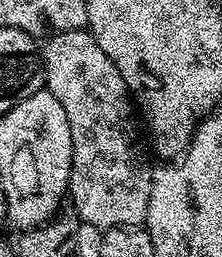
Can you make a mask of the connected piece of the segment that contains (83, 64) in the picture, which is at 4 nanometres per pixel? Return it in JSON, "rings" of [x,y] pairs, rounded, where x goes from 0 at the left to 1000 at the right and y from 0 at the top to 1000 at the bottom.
{"rings":[[[392,117],[243,125],[203,163],[185,187],[185,222],[203,245],[203,342],[257,385],[266,412],[284,412],[284,444],[302,444],[302,490],[320,490],[329,626],[302,763],[315,782],[329,774],[324,821],[378,868],[446,879],[464,895],[649,875],[662,802],[680,786],[689,654],[635,580],[635,545],[617,533],[626,467],[608,447],[608,405],[518,241],[464,210],[464,179],[446,179],[446,163],[428,163]]]}

